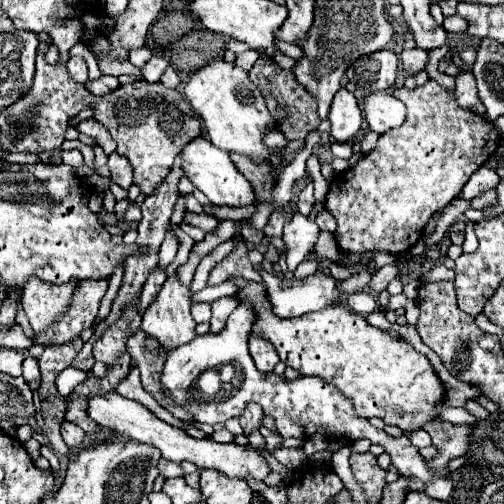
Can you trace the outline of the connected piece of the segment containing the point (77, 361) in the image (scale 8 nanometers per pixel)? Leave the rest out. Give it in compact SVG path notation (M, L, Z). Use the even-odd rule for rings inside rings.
M94 336L92 340L88 340L88 342L84 344L84 348L78 352L78 356L72 360L72 366L74 366L74 368L84 370L84 372L90 372L90 370L92 370L94 362L96 362L96 360L90 356L90 354L92 354L92 344L94 344L94 340L96 340L96 336Z

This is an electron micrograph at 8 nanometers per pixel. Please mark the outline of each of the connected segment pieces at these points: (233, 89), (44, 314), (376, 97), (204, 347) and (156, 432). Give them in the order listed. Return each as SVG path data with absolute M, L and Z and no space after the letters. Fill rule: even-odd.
M218 56L190 76L184 86L184 96L190 102L192 110L202 118L206 134L214 146L236 154L248 154L260 162L268 162L270 152L264 148L262 136L274 118L266 108L260 88L248 78L246 70Z
M30 276L24 282L22 308L34 332L44 332L44 328L68 308L68 296L72 296L76 284L78 282L74 279L66 284L48 284L36 276Z
M372 92L364 98L364 118L372 132L384 134L404 122L406 108L390 92Z
M240 302L232 316L226 322L226 328L218 334L204 334L196 336L192 342L174 348L164 364L160 382L166 390L166 394L182 404L188 412L194 414L194 418L202 424L222 424L232 416L238 416L244 412L248 402L256 402L262 406L264 414L272 416L275 421L276 430L280 432L282 438L302 438L312 436L314 432L320 432L327 438L344 438L344 440L360 440L366 438L372 444L380 444L386 448L386 452L392 456L392 464L400 470L404 476L416 476L428 484L426 494L438 500L448 500L452 494L452 480L444 478L442 474L432 472L426 466L426 460L418 454L418 448L412 446L412 442L406 436L392 438L384 430L374 428L366 418L358 416L352 400L346 398L336 386L324 382L322 378L314 376L298 376L296 380L286 380L280 374L268 372L262 374L256 370L254 360L248 352L248 336L250 330L256 322L256 312L248 302ZM226 364L234 364L236 368L236 378L232 378L230 384L222 384L222 390L216 398L202 396L196 388L198 376L204 370L210 368L222 368Z
M106 392L106 394L88 398L88 416L94 422L98 422L100 426L106 426L114 432L128 434L142 444L156 446L162 452L162 458L166 458L166 460L174 460L174 462L190 460L198 468L214 468L218 472L224 472L226 476L236 476L236 478L254 476L256 480L262 480L270 472L266 460L260 456L258 450L246 450L238 444L218 444L210 438L204 438L204 440L190 438L182 428L174 428L174 426L158 420L148 408L144 408L142 404L138 404L134 400L120 396L118 392Z

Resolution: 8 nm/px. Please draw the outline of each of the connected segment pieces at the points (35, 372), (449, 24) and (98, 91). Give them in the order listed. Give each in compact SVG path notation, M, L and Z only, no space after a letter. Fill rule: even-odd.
M28 356L24 360L24 374L22 376L24 376L24 380L28 382L28 386L32 390L38 390L38 386L40 386L40 370L38 370L38 360L36 358Z
M448 16L448 18L444 18L444 22L442 22L442 28L446 30L446 32L450 32L450 34L464 34L466 32L466 26L464 24L468 24L468 20L464 20L462 16Z
M102 76L100 80L94 82L86 82L86 88L94 94L94 96L106 96L110 92L114 92L120 86L120 80L116 76Z

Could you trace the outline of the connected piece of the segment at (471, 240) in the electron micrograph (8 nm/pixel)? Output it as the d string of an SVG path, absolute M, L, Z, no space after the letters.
M466 222L466 240L462 244L462 250L464 252L476 252L476 248L478 248L478 240L474 234L474 222Z

